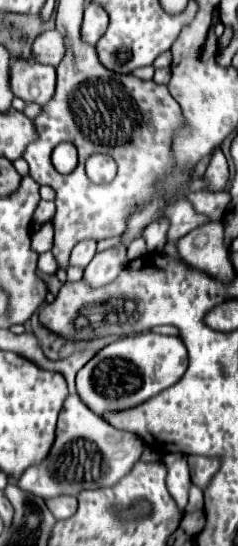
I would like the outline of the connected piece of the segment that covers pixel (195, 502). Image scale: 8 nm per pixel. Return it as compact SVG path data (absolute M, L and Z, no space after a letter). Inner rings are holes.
M192 484L189 490L188 505L186 511L194 511L203 507L204 494L203 491L196 485Z

